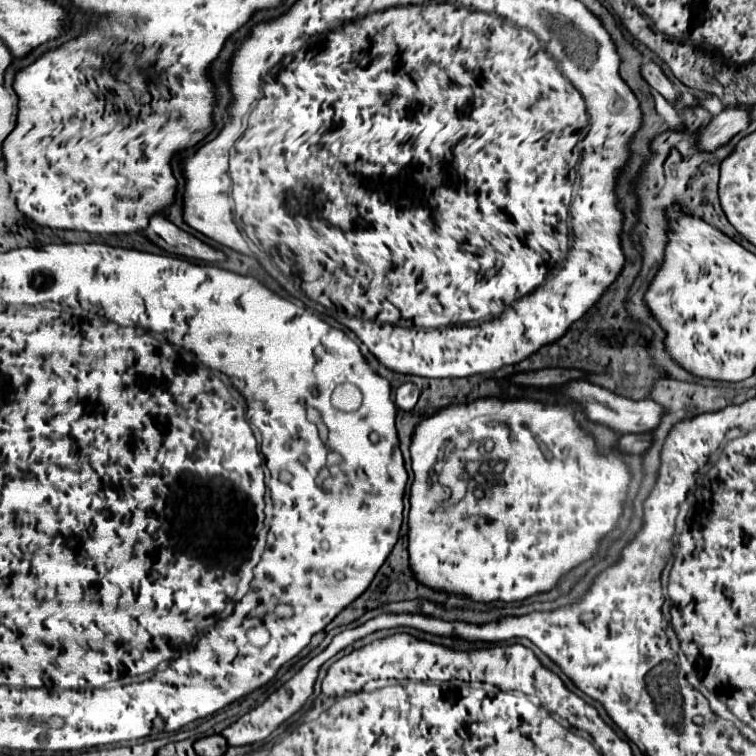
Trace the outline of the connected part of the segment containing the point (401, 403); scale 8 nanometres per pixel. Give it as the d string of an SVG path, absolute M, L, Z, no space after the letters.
M411 382L399 386L397 392L395 392L395 404L397 404L397 408L407 410L407 412L413 410L413 406L417 404L417 398L419 398L419 390L417 390L417 386L411 384Z

